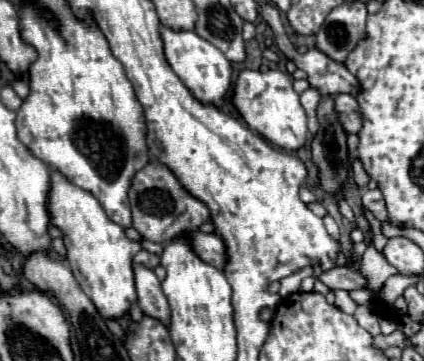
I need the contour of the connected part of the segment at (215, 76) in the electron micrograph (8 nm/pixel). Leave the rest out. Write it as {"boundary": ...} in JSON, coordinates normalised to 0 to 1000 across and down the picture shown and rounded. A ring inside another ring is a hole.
{"boundary":[[[375,69],[375,91],[384,108],[389,163],[403,180],[403,191],[422,208],[422,219],[450,247],[450,258],[469,280],[502,285],[517,296],[535,247],[545,241],[545,175],[535,175],[535,158],[512,130],[474,108],[460,86],[413,86],[394,69]]]}

